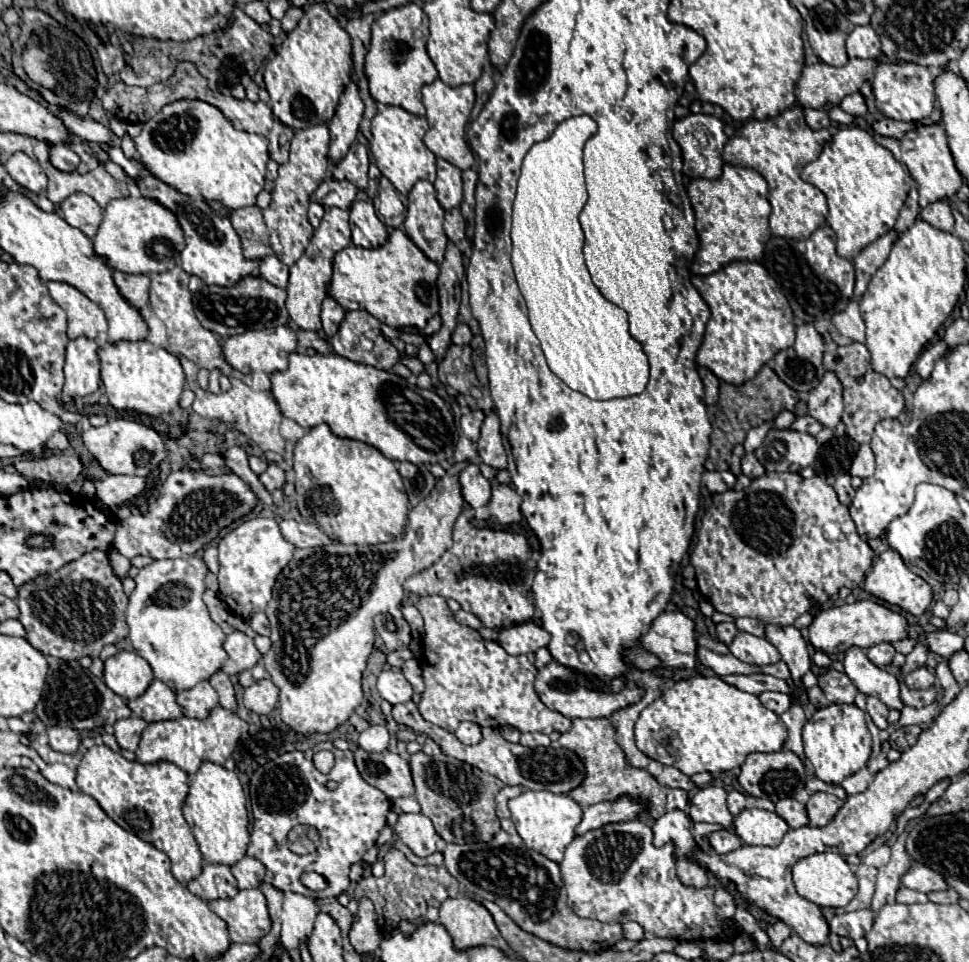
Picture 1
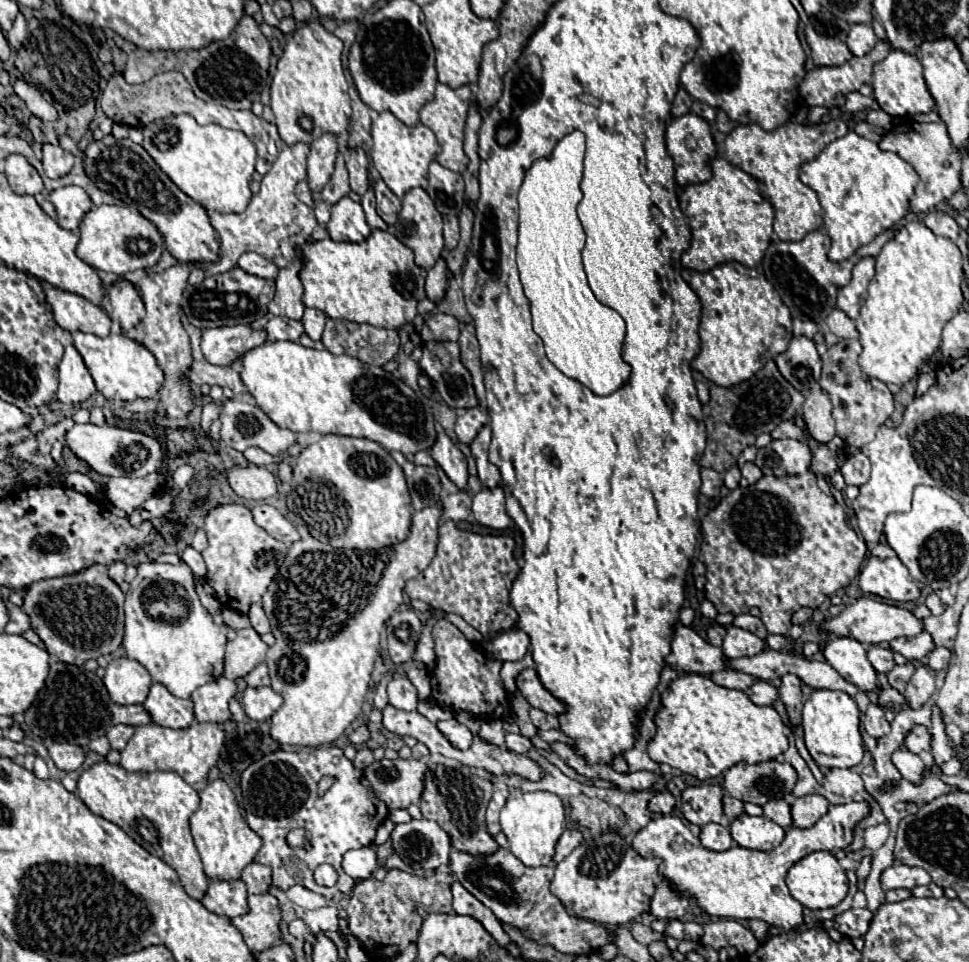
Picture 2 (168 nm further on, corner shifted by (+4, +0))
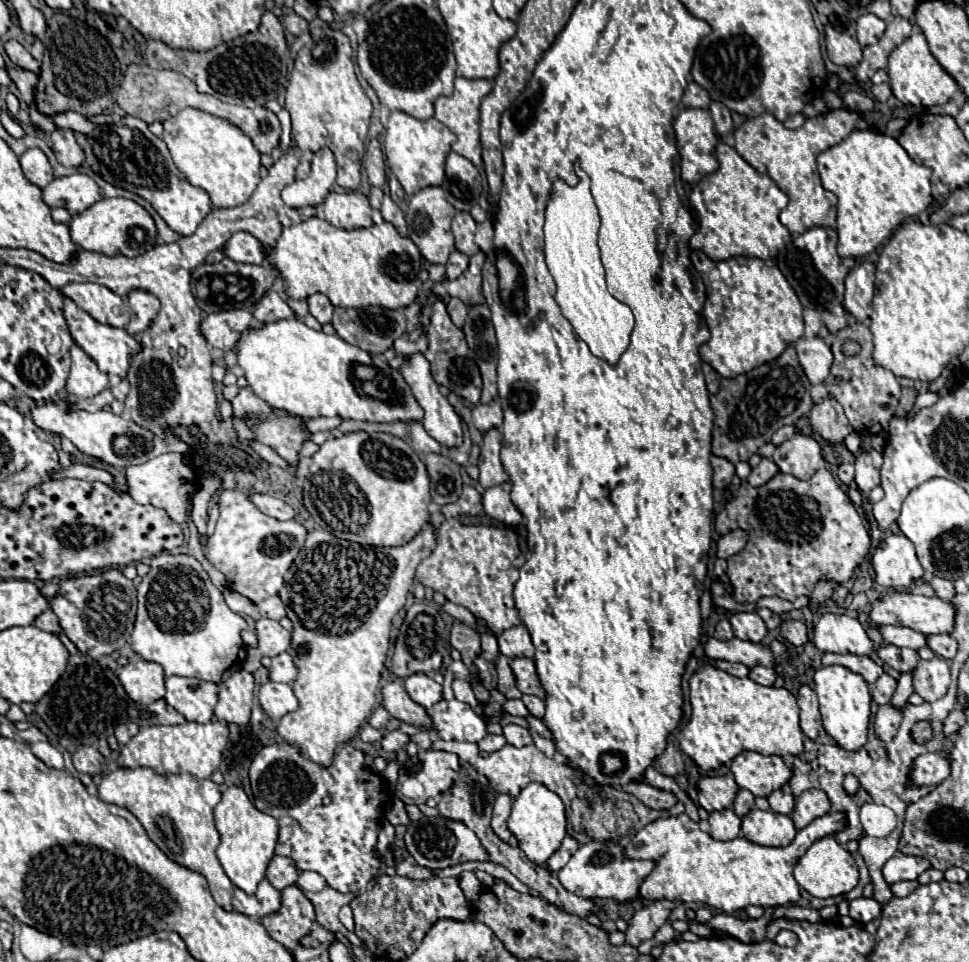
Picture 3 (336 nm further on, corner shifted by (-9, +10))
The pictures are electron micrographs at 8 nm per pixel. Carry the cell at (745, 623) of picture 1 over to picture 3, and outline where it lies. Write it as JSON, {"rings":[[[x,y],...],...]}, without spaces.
{"rings":[[[758,609],[756,613],[758,613],[758,615],[764,619],[764,623],[766,623],[766,627],[768,627],[768,629],[776,629],[776,627],[782,623],[780,615],[776,615],[776,613],[768,611],[768,609]]]}

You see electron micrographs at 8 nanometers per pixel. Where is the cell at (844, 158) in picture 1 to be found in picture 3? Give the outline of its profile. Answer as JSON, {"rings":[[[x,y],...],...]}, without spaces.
{"rings":[[[854,131],[818,155],[822,187],[838,197],[836,231],[840,257],[864,257],[884,243],[908,217],[920,215],[932,201],[930,167],[910,159],[904,147],[878,131]]]}

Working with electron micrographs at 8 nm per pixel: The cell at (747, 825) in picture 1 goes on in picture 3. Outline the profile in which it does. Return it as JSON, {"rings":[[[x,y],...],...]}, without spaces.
{"rings":[[[754,807],[742,819],[742,831],[744,837],[750,839],[752,843],[772,847],[786,847],[796,835],[792,817],[774,811],[762,811],[758,807]]]}

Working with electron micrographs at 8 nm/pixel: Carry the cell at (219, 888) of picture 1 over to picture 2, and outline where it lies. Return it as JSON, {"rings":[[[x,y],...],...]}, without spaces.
{"rings":[[[211,881],[209,891],[201,903],[209,911],[213,911],[221,917],[229,917],[229,919],[249,913],[247,887],[243,881],[237,881],[237,883],[225,883],[225,881],[213,883]]]}

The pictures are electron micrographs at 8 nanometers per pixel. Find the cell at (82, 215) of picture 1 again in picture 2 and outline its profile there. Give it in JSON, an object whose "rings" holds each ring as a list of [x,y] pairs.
{"rings":[[[73,185],[51,191],[47,199],[53,203],[57,211],[57,223],[69,231],[77,231],[83,215],[93,207],[89,195],[85,195],[81,187]]]}

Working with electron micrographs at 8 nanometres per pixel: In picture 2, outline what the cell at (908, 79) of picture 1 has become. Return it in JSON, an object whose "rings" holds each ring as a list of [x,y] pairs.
{"rings":[[[893,49],[883,61],[879,61],[873,67],[873,93],[879,103],[879,107],[889,113],[891,117],[905,117],[905,115],[917,115],[917,113],[929,113],[935,109],[935,99],[929,93],[925,79],[923,79],[923,67],[915,55],[909,55],[905,51]]]}

